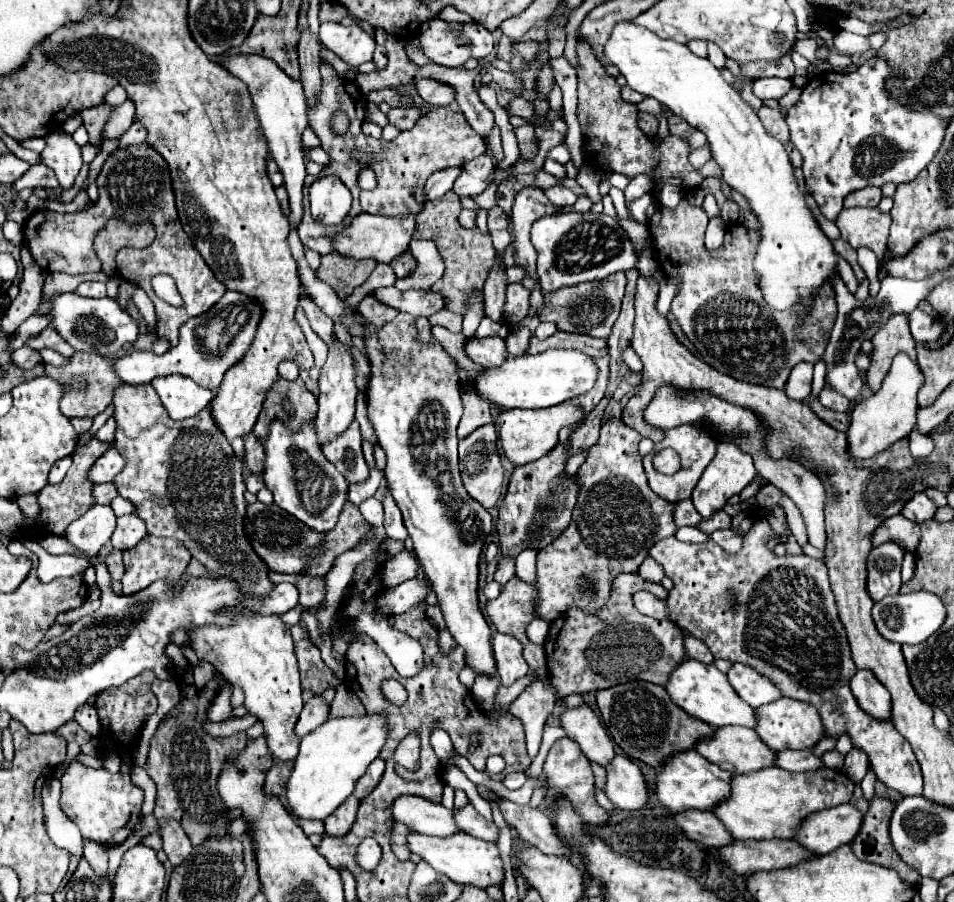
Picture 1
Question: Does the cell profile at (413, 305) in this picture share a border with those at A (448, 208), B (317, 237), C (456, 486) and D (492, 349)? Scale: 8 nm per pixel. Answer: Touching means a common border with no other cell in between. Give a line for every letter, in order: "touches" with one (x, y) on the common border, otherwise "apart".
A: touches (440, 295)
B: apart
C: touches (407, 313)
D: apart

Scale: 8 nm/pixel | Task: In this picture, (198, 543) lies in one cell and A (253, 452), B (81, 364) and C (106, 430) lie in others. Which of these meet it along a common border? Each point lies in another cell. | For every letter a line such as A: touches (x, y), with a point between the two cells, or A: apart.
A: touches (243, 465)
B: touches (114, 392)
C: touches (115, 429)

